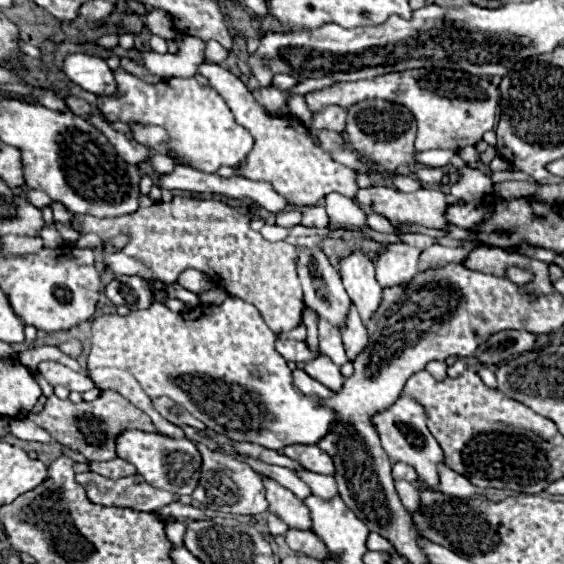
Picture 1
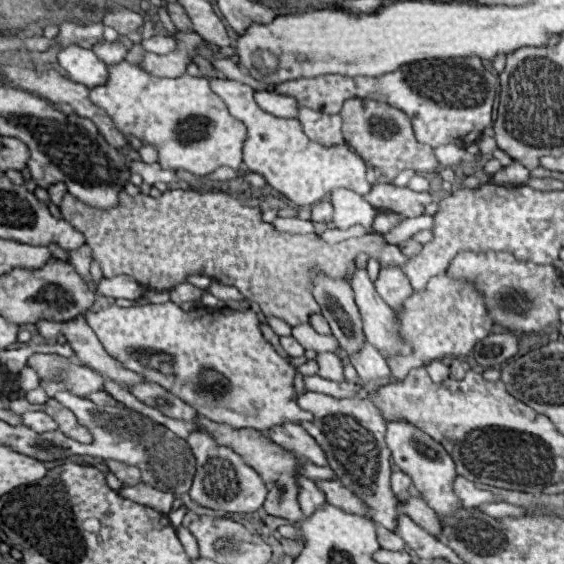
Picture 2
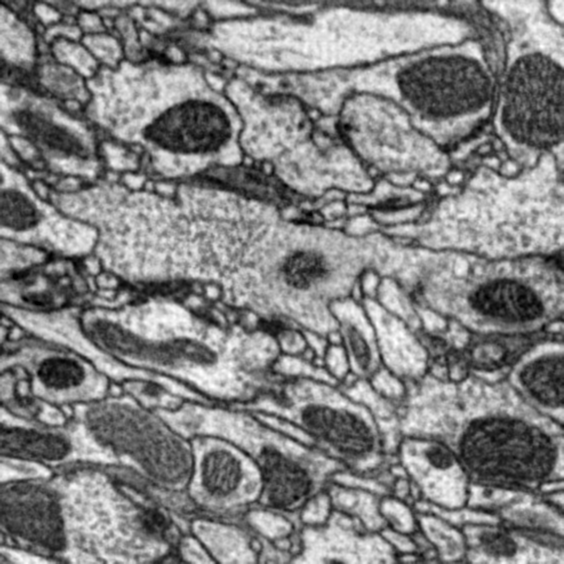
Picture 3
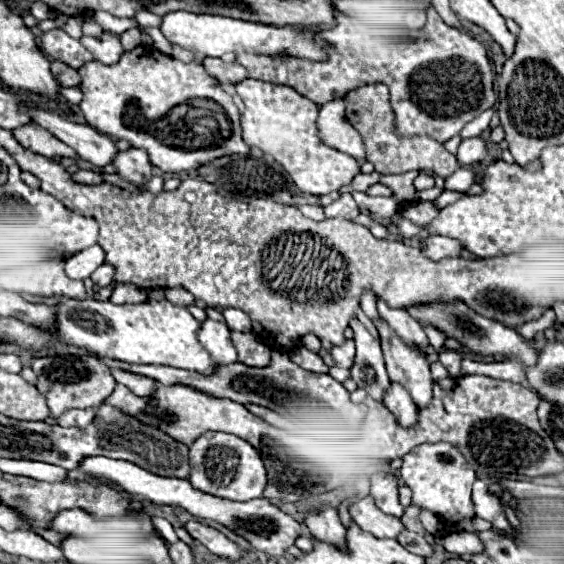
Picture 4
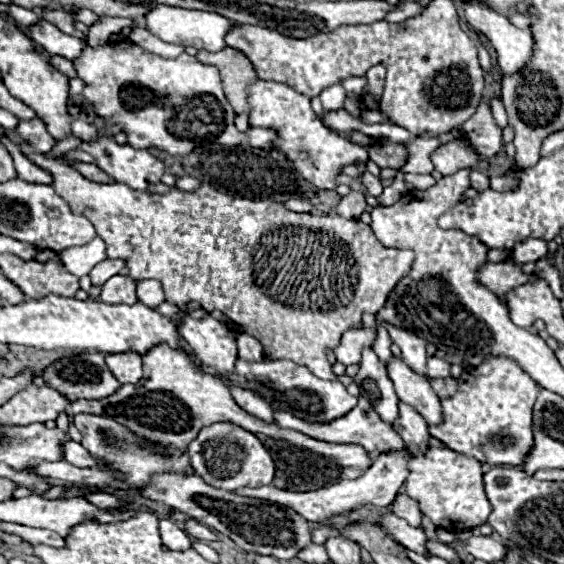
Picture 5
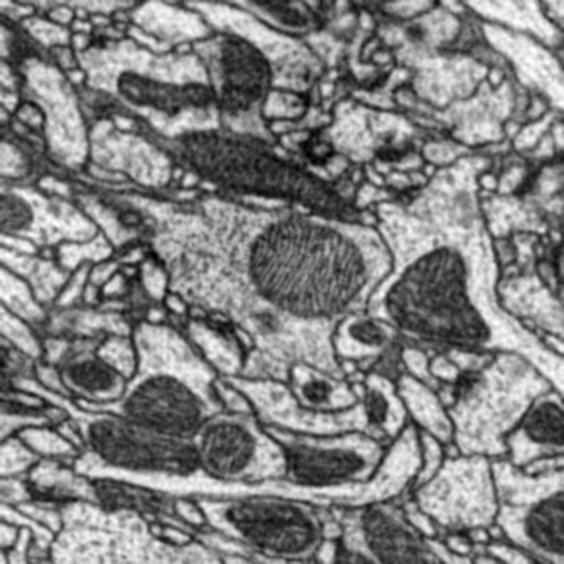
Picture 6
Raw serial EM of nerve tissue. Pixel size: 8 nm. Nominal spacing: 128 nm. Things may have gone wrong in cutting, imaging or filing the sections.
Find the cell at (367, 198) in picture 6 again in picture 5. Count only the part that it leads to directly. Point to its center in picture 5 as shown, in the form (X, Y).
(353, 205)

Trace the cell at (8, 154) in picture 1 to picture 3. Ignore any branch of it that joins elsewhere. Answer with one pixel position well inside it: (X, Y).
(29, 153)

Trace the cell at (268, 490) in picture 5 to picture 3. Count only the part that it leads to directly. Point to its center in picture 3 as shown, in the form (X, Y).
(402, 519)

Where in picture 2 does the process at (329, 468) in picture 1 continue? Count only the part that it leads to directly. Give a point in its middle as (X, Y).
(291, 436)

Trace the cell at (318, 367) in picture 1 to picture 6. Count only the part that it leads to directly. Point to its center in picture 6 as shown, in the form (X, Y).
(358, 337)

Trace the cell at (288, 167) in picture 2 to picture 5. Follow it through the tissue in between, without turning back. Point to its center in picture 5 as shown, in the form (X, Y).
(318, 154)

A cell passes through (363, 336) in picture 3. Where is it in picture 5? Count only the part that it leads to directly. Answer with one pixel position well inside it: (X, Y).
(373, 378)

